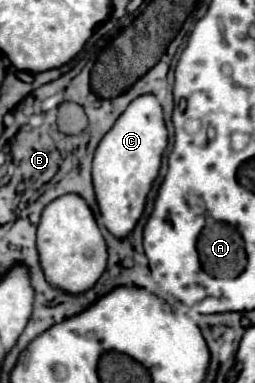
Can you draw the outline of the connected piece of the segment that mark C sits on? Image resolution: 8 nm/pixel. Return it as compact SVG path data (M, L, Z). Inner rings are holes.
M142 94L142 98L130 102L130 106L120 114L118 122L114 122L98 144L92 164L94 192L102 220L114 236L128 236L142 216L146 196L160 170L166 144L168 130L162 118L162 106L154 94Z

